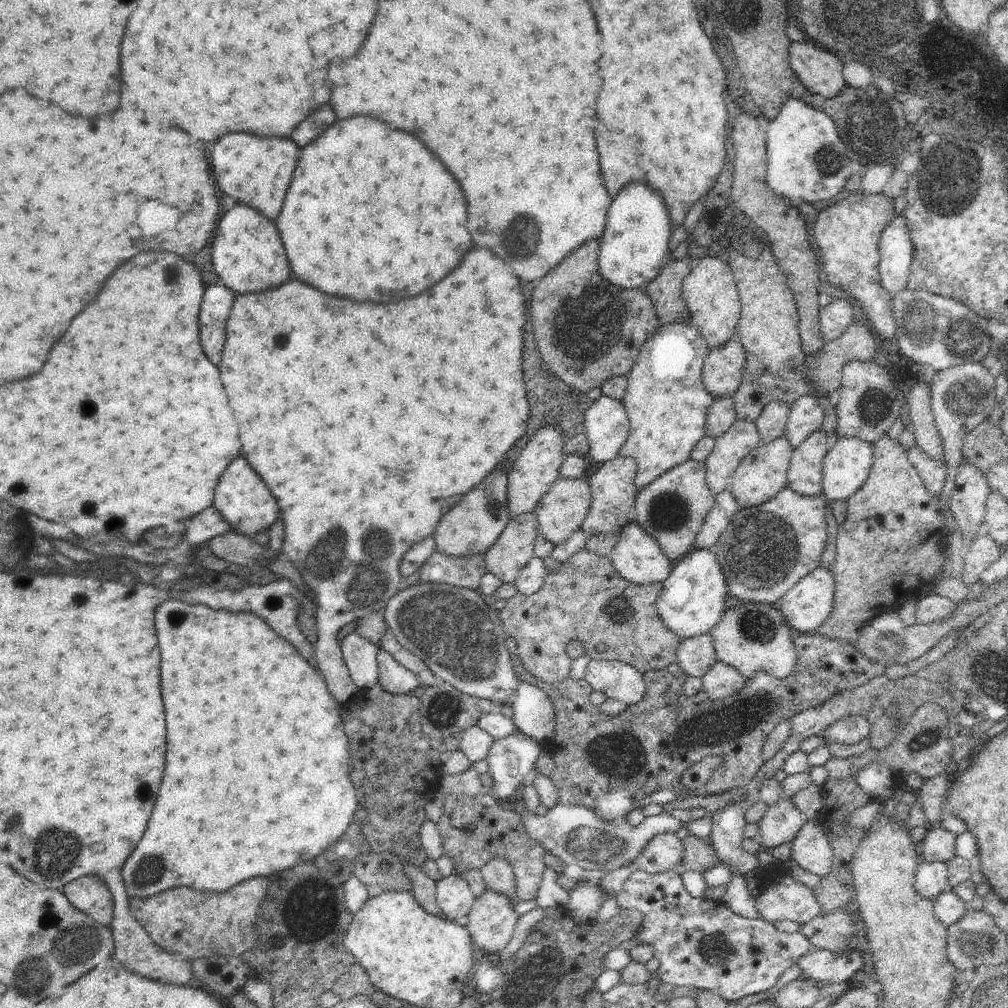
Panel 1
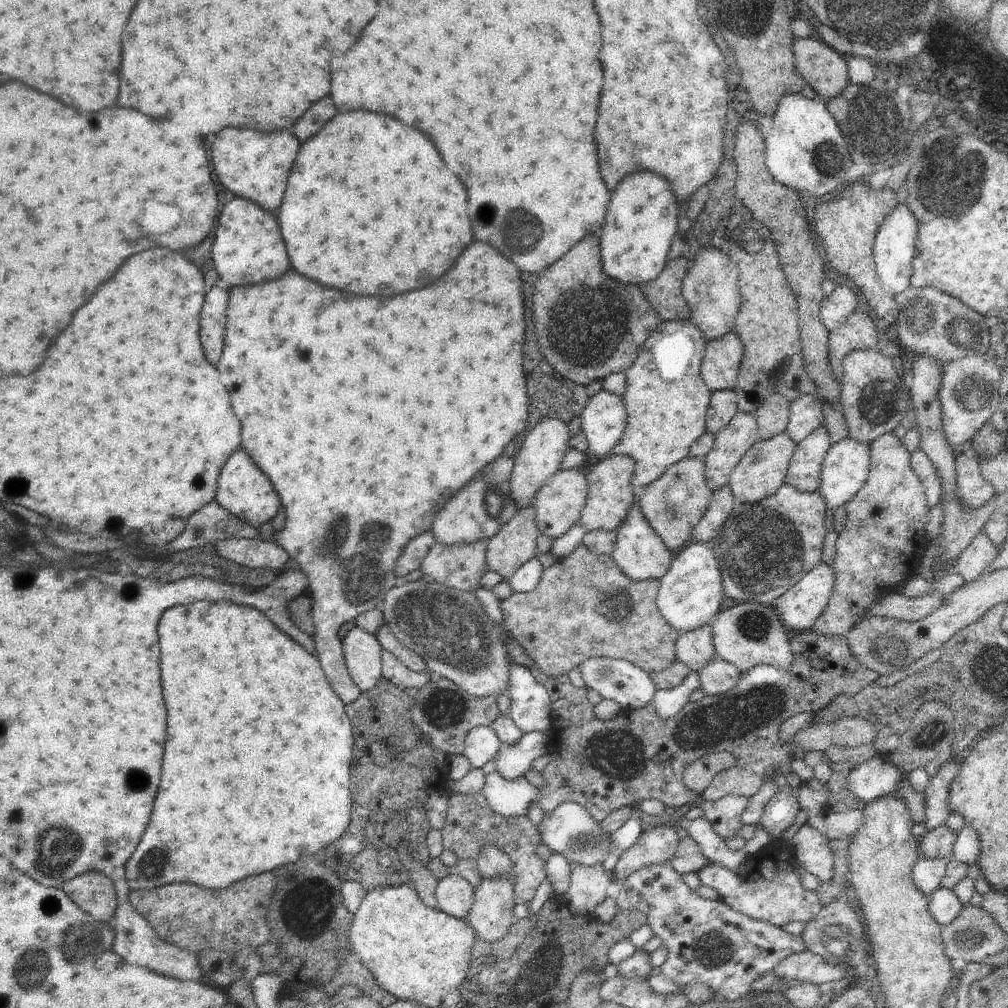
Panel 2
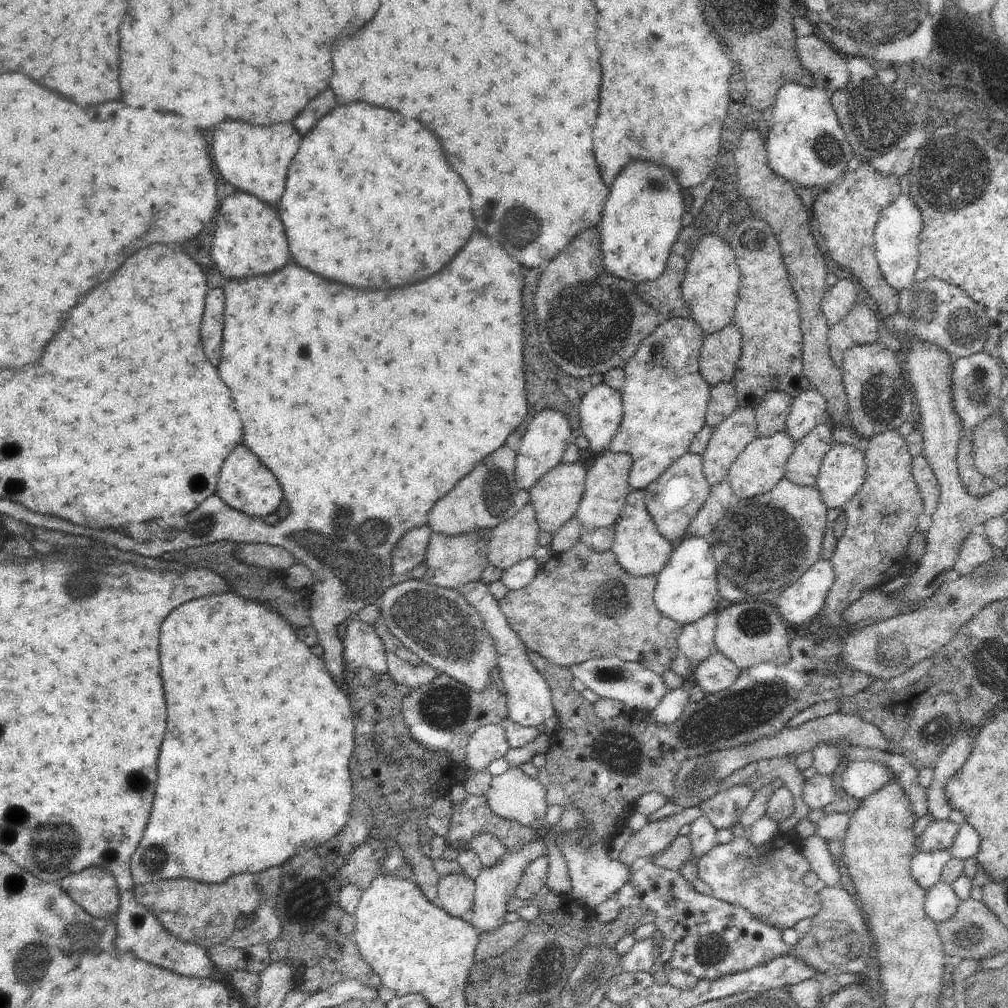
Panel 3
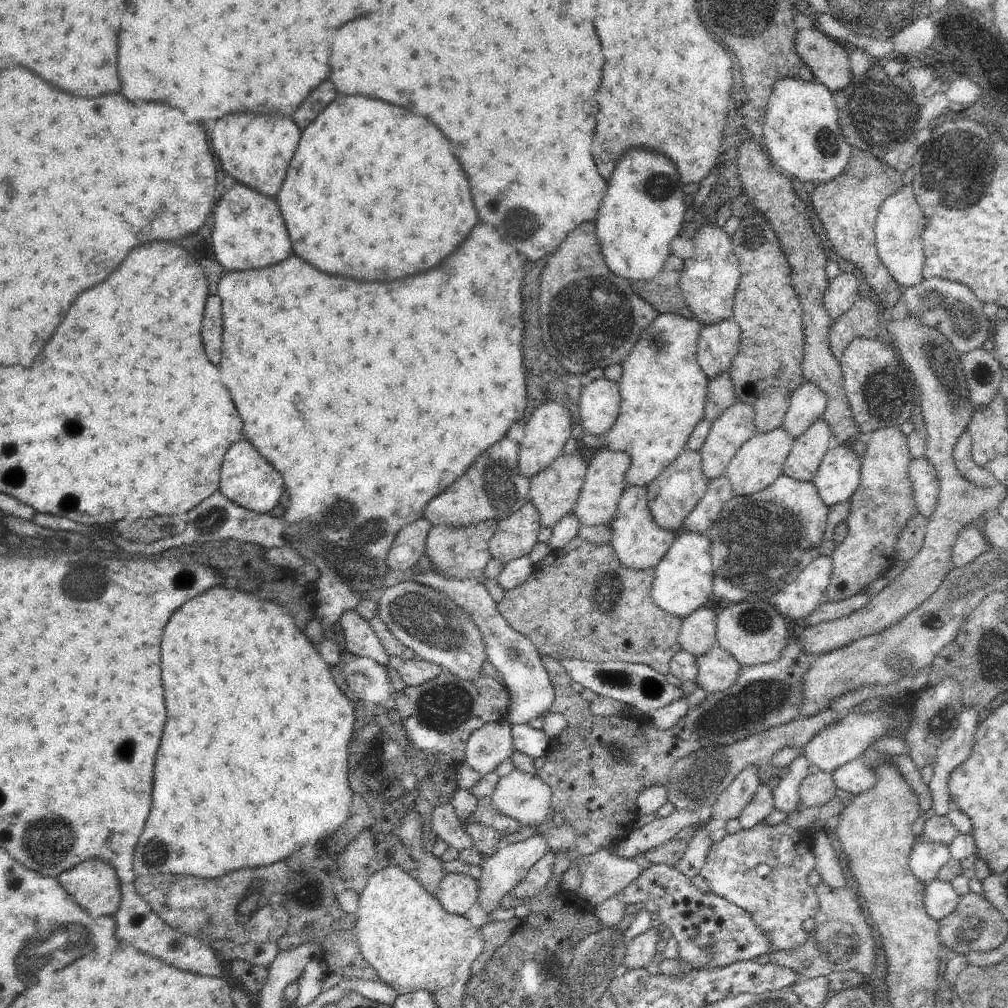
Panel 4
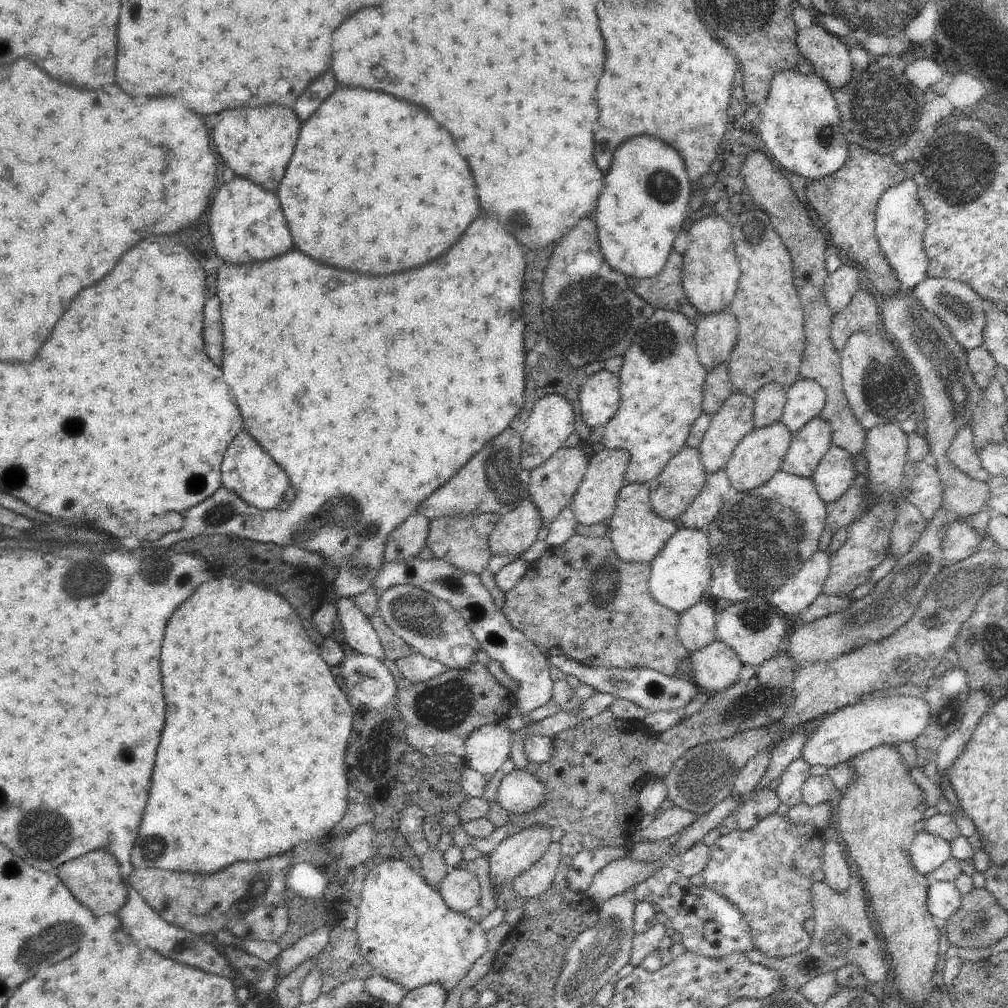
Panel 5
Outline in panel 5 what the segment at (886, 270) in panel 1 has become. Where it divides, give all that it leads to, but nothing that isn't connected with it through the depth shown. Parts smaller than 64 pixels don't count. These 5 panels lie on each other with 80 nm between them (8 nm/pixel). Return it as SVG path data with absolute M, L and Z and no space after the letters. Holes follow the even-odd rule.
M906 178L895 186L890 186L878 200L875 213L875 232L880 249L888 258L888 264L898 276L904 289L914 289L927 278L929 259L924 251L924 210L918 200L918 186L915 178Z

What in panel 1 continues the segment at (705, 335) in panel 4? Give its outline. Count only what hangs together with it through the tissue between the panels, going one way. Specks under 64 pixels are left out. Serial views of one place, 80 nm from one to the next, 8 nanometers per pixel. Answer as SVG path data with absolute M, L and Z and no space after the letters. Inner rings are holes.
M734 338L723 347L711 349L706 357L702 378L714 400L734 398L741 385L745 365L744 347Z

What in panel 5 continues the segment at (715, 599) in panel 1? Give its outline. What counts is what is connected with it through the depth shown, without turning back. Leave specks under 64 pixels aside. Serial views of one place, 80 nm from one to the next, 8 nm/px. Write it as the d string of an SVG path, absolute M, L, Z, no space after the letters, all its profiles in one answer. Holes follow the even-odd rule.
M679 525L666 546L651 562L651 575L648 582L654 600L682 614L707 598L712 576L712 567L709 563L710 551L706 528L686 529Z

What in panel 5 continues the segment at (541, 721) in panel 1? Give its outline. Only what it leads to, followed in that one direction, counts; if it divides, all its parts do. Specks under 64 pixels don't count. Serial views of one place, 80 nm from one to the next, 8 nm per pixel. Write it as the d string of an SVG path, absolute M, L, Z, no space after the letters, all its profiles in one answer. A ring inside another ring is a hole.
M436 556L429 561L420 557L413 558L407 563L384 563L379 573L375 576L374 588L382 592L392 585L409 584L417 586L437 596L440 600L448 602L457 610L473 635L481 644L482 650L490 660L498 661L502 670L512 680L518 682L518 690L512 695L513 706L518 708L522 716L531 714L534 709L544 706L553 695L553 680L551 677L550 660L548 656L532 642L523 632L515 629L496 608L492 595L481 583L478 573L466 573L457 569L452 563Z

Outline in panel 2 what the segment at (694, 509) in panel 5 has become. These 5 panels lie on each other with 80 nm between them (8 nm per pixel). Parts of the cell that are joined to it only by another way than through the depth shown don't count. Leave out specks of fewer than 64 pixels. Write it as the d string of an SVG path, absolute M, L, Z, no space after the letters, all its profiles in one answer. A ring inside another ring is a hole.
M729 484L713 493L710 506L694 527L689 544L710 544L719 535L722 524L735 509L734 504L735 498Z

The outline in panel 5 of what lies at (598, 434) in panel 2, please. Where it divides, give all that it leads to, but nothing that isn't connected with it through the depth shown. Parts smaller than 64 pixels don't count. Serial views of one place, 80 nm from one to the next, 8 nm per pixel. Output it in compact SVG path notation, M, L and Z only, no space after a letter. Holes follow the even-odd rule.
M605 368L593 374L580 389L581 415L583 421L592 429L604 428L619 407L619 375Z

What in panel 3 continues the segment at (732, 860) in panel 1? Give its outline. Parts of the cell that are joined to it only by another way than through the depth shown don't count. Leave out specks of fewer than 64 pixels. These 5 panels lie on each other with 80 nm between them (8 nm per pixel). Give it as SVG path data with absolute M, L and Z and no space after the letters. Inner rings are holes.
M736 785L703 800L698 808L717 830L731 829L736 822L740 822L742 813L750 804L754 793L754 790L746 785Z

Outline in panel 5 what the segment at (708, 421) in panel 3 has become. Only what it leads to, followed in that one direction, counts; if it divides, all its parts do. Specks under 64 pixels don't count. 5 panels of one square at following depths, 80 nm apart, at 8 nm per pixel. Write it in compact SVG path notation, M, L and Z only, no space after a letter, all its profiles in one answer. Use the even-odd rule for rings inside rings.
M719 364L707 373L703 387L703 412L714 416L733 393L728 365Z

